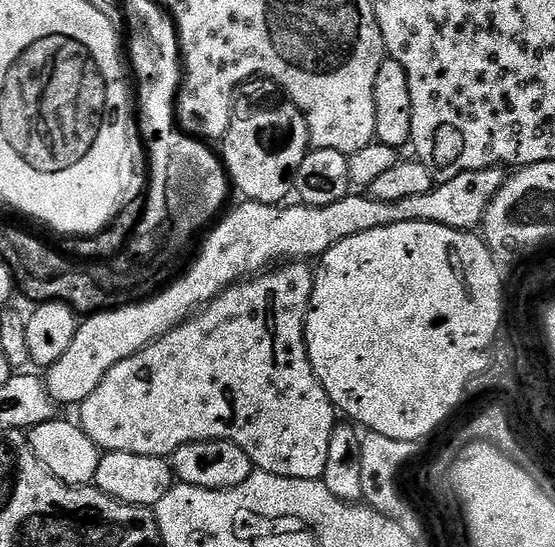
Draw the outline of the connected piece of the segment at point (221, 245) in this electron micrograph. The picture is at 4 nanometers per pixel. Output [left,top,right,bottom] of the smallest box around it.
[47,167,505,406]

